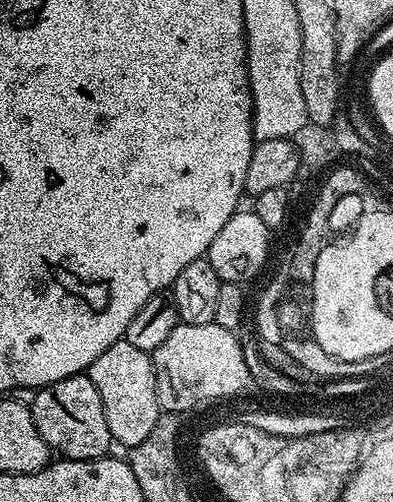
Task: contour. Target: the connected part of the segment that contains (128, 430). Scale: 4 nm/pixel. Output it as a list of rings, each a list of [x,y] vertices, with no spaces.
[[[123,340],[104,348],[104,352],[96,356],[88,373],[92,384],[96,384],[96,392],[100,392],[100,404],[104,404],[104,420],[108,420],[111,439],[125,448],[140,444],[147,438],[148,432],[156,428],[160,413],[153,357]]]

